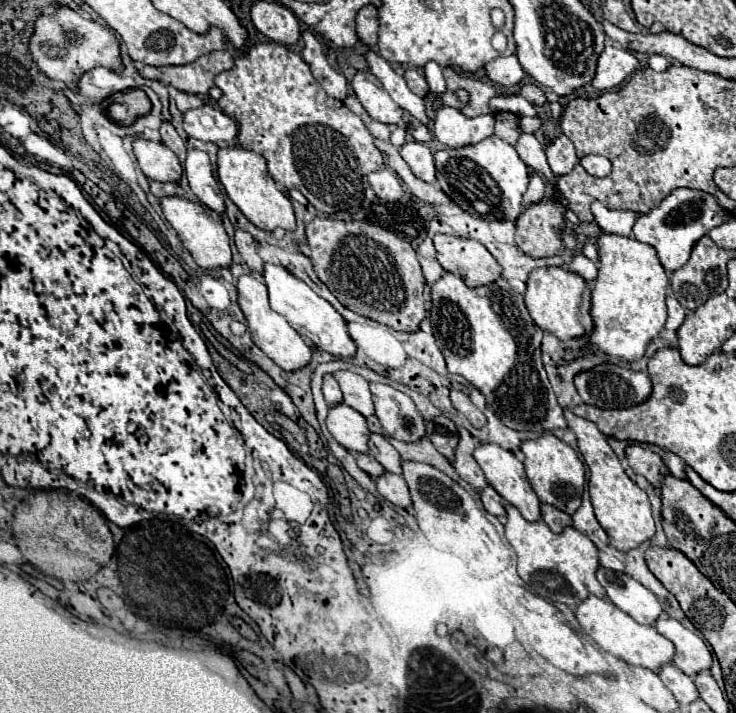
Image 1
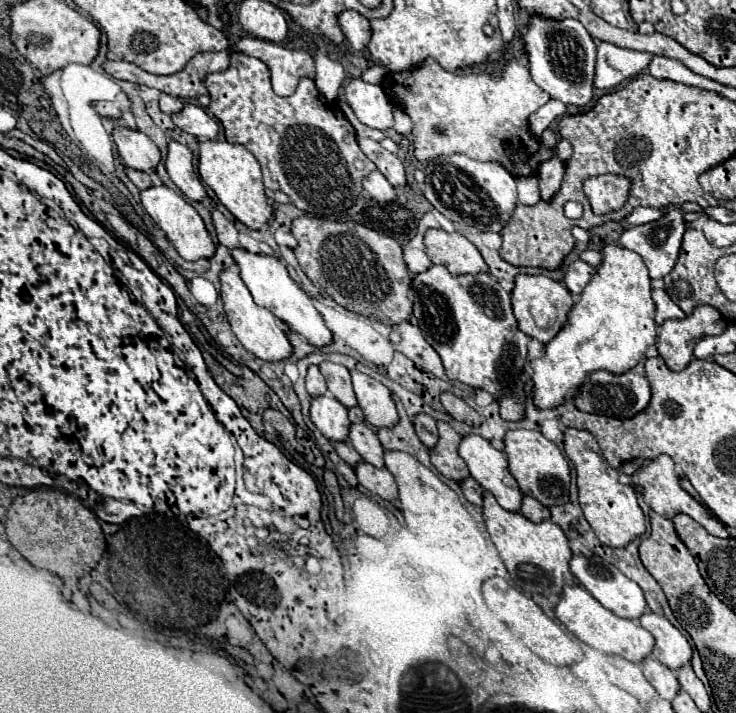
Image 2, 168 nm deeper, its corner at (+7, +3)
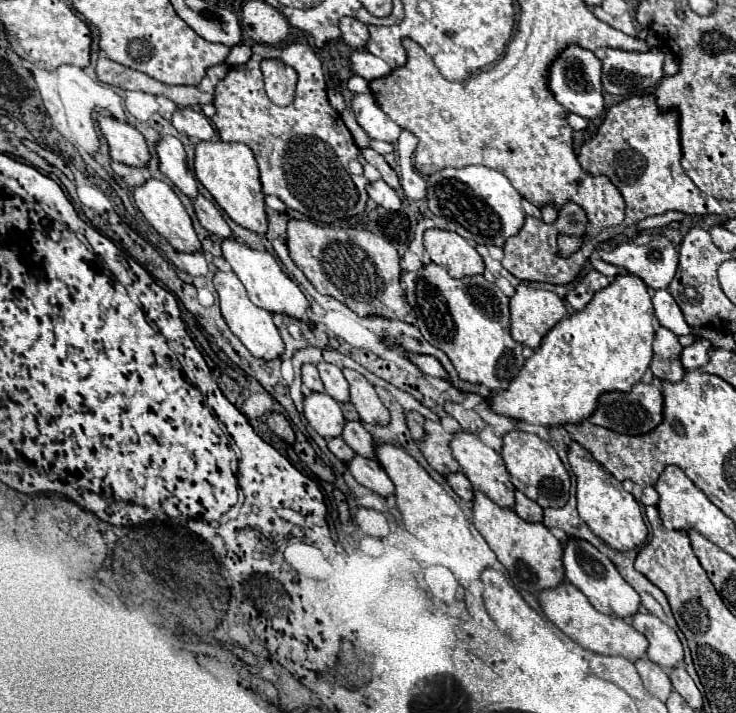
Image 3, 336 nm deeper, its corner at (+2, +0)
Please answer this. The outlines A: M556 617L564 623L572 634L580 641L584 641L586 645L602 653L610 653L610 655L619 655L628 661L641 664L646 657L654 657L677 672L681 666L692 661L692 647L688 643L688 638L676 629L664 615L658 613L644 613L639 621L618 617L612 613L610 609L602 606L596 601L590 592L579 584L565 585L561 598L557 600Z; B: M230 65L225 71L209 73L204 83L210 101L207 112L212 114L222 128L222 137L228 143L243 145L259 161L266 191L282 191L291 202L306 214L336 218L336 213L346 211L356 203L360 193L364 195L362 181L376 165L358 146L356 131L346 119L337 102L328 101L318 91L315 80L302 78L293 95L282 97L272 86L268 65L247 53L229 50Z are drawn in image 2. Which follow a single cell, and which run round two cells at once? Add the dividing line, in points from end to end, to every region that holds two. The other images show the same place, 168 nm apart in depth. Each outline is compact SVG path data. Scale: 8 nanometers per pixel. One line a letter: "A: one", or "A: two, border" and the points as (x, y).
A: two, border (639, 621), (654, 639), (651, 655)
B: one

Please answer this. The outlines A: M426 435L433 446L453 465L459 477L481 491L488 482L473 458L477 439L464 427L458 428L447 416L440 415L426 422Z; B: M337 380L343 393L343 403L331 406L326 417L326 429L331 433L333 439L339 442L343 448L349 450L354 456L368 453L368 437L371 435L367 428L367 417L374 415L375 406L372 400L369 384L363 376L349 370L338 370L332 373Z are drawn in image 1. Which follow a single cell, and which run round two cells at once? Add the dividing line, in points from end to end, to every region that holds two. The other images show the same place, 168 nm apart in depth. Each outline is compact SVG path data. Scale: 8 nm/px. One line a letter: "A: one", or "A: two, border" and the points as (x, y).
A: two, border (458, 428), (456, 430), (458, 441), (454, 448), (452, 462)
B: two, border (343, 403), (350, 405), (366, 418)

